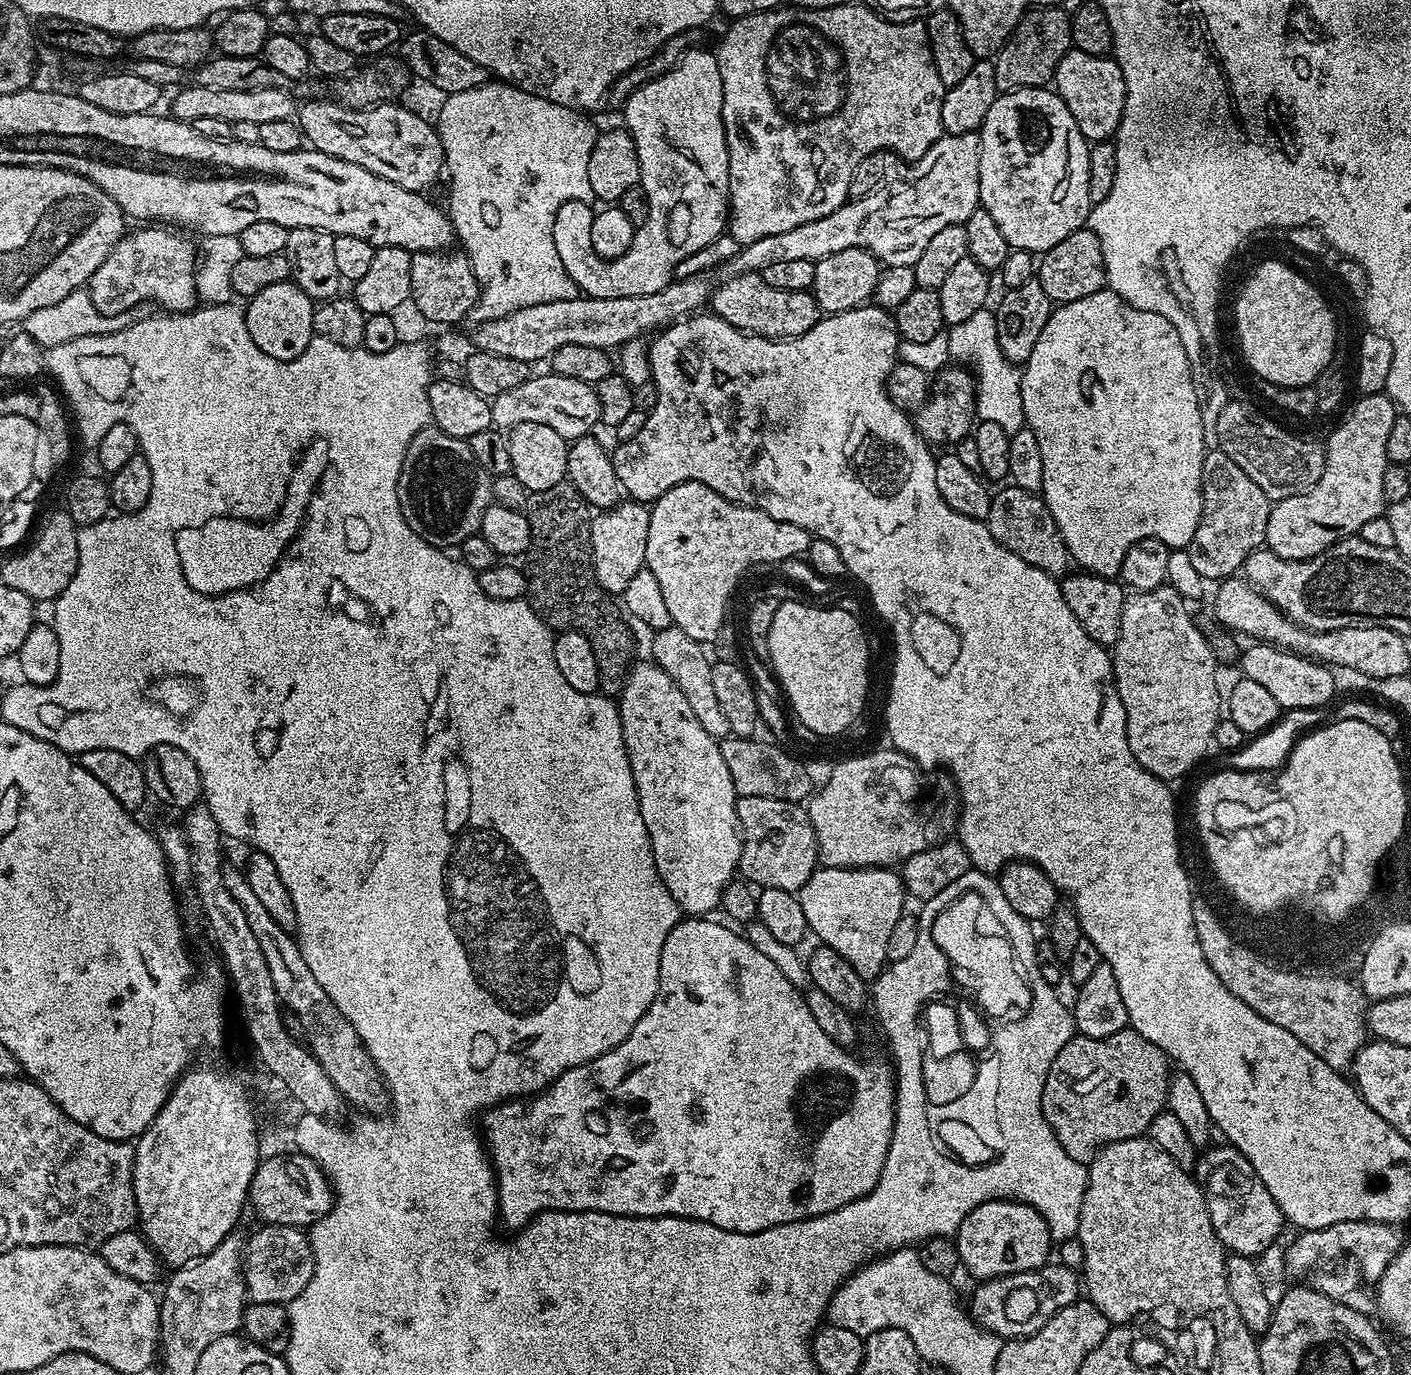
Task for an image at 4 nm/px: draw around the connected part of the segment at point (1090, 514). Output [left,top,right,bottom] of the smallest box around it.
[1020,291,1206,578]

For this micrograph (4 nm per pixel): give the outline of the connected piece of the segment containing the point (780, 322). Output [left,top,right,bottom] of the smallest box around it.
[710,272,822,340]

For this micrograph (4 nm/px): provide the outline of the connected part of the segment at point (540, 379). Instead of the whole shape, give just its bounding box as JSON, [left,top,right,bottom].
[490,372,601,442]

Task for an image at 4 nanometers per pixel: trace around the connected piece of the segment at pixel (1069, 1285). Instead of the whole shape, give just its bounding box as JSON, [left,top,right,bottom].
[970,1262,1082,1341]

